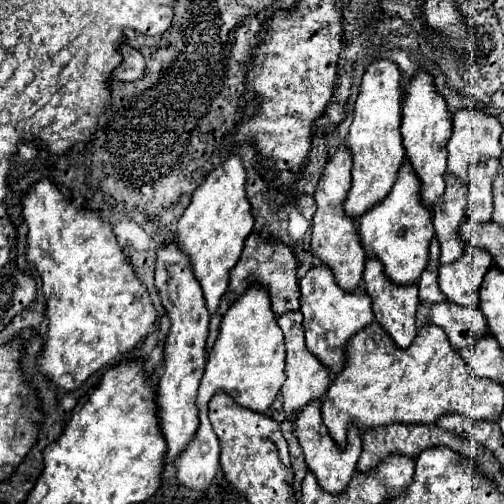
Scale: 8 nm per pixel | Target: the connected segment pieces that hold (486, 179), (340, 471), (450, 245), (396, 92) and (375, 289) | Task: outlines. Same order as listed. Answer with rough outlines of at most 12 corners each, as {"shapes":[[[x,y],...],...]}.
{"shapes":[[[484,158],[468,184],[470,216],[492,218],[492,180],[500,160]],[[320,400],[292,416],[294,434],[320,486],[342,492],[362,452],[354,442],[336,448],[322,422]],[[444,174],[446,190],[432,208],[440,264],[464,252],[460,222],[466,186]],[[366,66],[348,134],[358,218],[404,162],[400,68]],[[376,260],[364,288],[376,322],[400,348],[416,338],[416,284],[394,288]]]}

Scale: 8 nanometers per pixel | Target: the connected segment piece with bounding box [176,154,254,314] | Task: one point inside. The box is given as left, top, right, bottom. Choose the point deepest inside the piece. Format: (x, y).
(212, 230)

